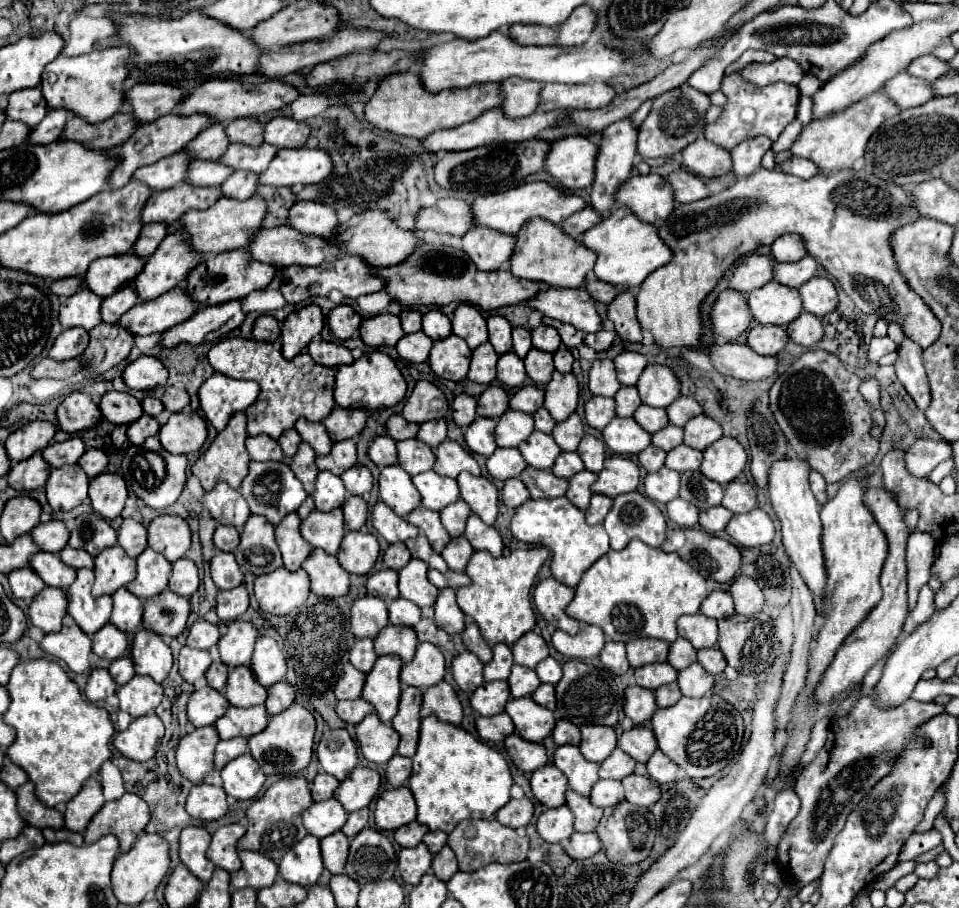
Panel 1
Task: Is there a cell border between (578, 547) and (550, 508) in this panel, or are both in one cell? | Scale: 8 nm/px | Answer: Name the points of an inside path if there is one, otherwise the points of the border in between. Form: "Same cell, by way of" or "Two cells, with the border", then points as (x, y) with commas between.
Same cell, by way of (568, 538), (565, 527), (554, 516)

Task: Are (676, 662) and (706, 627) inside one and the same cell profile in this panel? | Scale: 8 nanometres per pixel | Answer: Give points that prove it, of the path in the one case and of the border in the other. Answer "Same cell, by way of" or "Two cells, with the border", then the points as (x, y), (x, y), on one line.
Two cells, with the border (679, 636), (690, 641), (690, 643), (694, 646), (694, 649), (698, 650)

